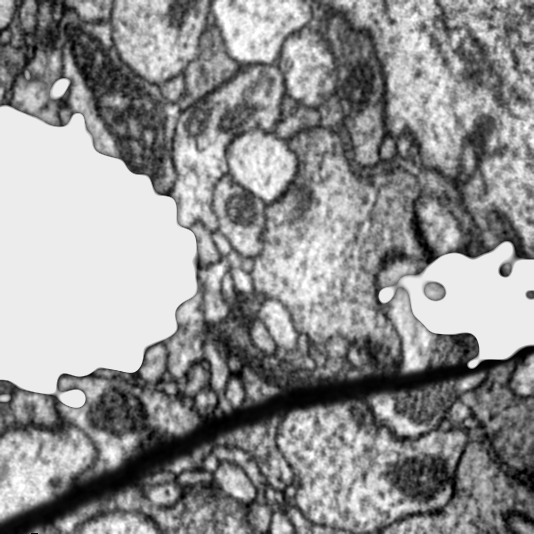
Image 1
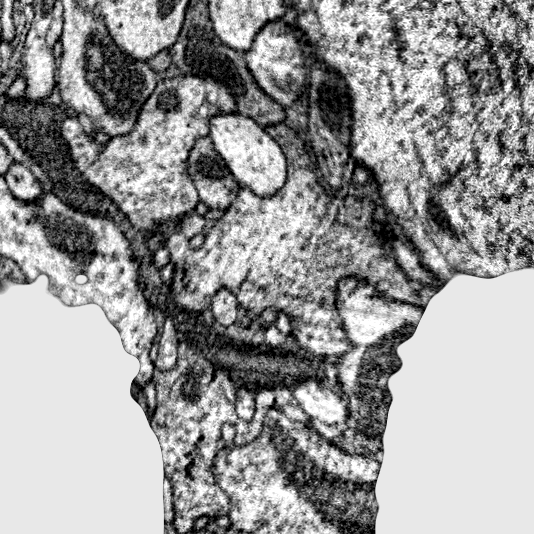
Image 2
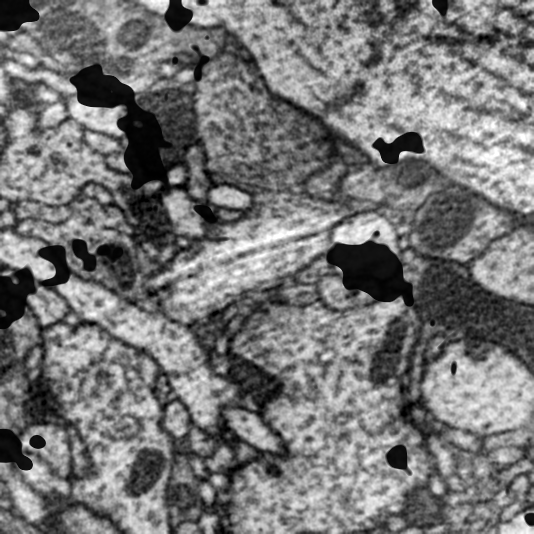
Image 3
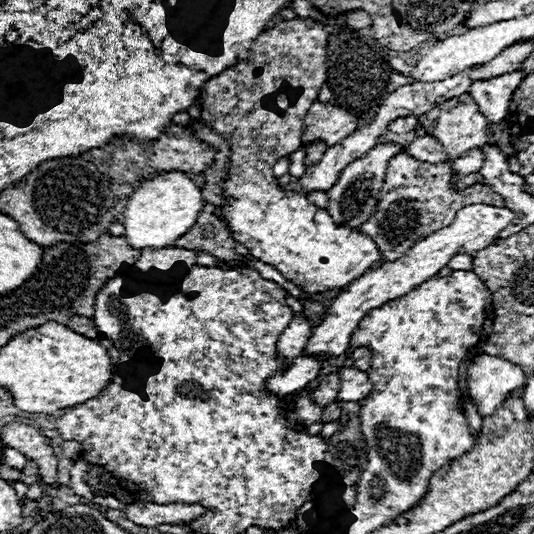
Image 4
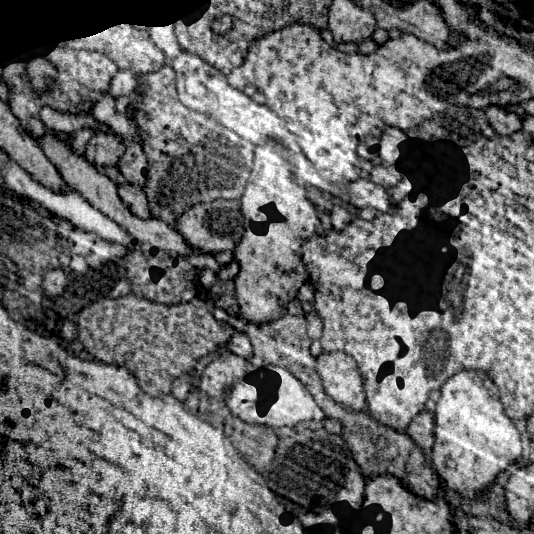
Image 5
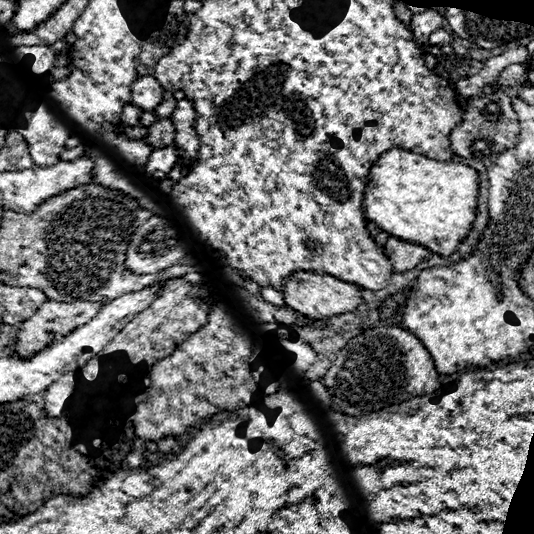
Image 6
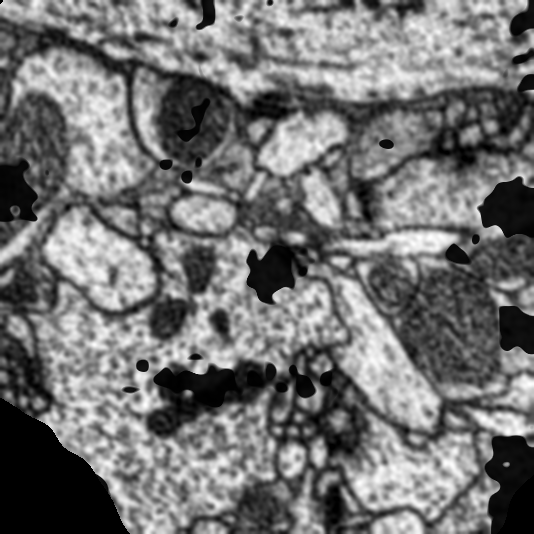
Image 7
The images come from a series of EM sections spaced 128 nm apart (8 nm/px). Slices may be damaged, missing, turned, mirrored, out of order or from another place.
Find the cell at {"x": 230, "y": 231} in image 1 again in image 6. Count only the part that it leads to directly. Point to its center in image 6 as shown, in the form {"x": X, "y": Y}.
{"x": 316, "y": 294}

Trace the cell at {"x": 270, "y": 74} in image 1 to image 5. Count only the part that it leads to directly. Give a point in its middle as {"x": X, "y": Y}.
{"x": 483, "y": 267}

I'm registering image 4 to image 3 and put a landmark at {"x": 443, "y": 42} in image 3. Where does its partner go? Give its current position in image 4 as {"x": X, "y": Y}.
{"x": 79, "y": 16}

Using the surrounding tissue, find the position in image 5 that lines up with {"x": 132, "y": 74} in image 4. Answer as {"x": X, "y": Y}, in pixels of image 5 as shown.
{"x": 175, "y": 478}

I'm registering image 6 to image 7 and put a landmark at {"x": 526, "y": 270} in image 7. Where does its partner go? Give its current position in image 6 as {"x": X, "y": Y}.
{"x": 25, "y": 329}

